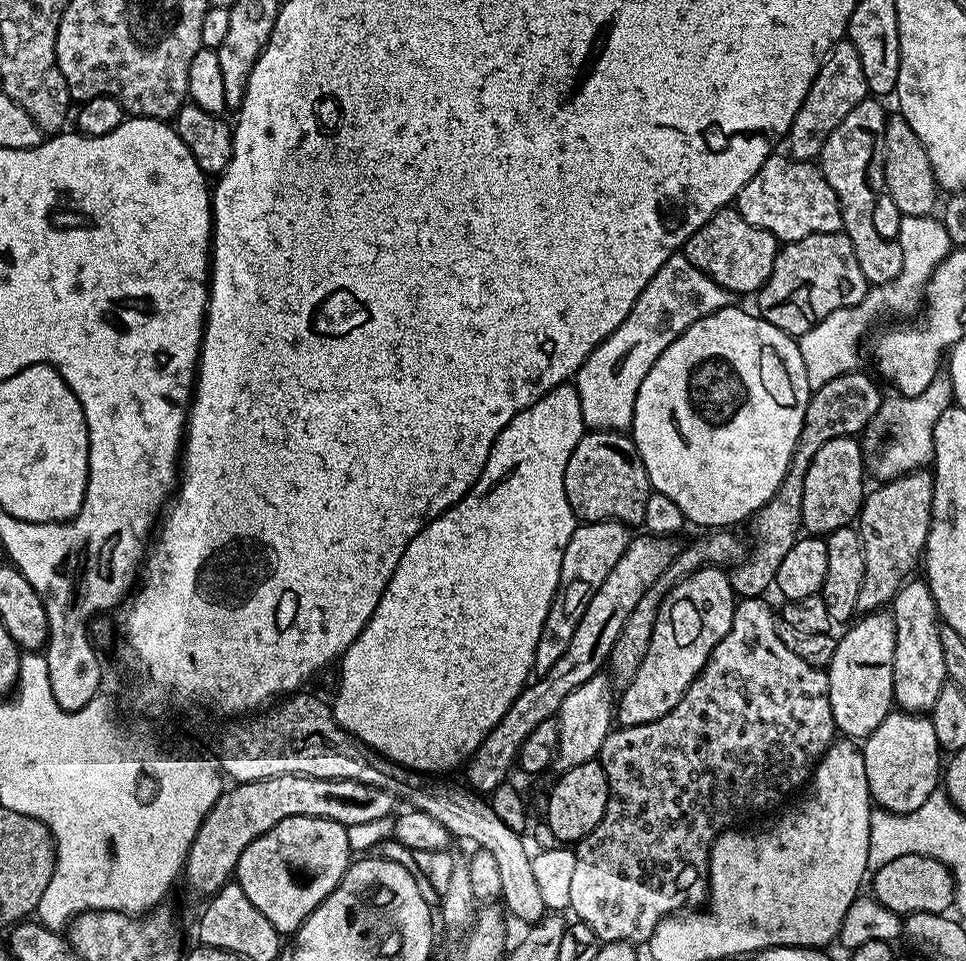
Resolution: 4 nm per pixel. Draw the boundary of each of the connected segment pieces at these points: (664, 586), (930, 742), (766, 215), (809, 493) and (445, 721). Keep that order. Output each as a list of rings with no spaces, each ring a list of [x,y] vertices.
[[[712,530],[701,540],[696,540],[693,544],[685,543],[681,547],[677,557],[670,562],[670,566],[666,568],[658,580],[639,600],[637,606],[634,606],[633,613],[630,614],[622,631],[618,636],[614,646],[611,647],[611,652],[608,655],[608,663],[606,665],[612,682],[612,688],[615,693],[625,692],[633,681],[635,674],[638,672],[638,667],[642,664],[642,658],[646,658],[646,650],[650,650],[650,638],[654,634],[654,622],[658,618],[658,610],[660,604],[664,601],[664,596],[678,582],[682,582],[690,574],[694,574],[699,568],[709,566],[731,566],[744,559],[746,555],[746,544],[735,536],[735,531],[732,530]]]
[[[903,710],[888,712],[886,718],[882,718],[882,726],[878,726],[878,730],[874,730],[874,734],[863,741],[862,751],[866,762],[868,793],[872,795],[873,805],[877,809],[894,814],[910,814],[916,812],[918,806],[922,806],[922,802],[930,798],[930,794],[937,792],[942,780],[942,749],[927,715]]]
[[[773,154],[766,158],[766,162],[762,162],[758,174],[754,174],[754,178],[750,178],[746,186],[742,186],[734,201],[734,207],[742,214],[742,218],[746,218],[746,222],[750,222],[750,226],[758,226],[774,234],[780,242],[801,240],[810,234],[830,234],[841,231],[844,227],[838,198],[830,182],[826,182],[826,178],[820,173],[819,167],[815,163],[794,160],[784,154]]]
[[[854,436],[834,438],[814,454],[802,494],[802,528],[805,533],[827,537],[829,532],[849,527],[859,517],[864,504],[866,487],[866,453],[861,441]]]
[[[565,382],[551,388],[546,395],[538,398],[534,406],[522,410],[500,431],[494,446],[490,450],[490,458],[486,458],[486,466],[482,474],[474,482],[474,486],[459,500],[454,507],[448,508],[438,518],[434,518],[420,533],[413,538],[410,546],[398,558],[398,566],[394,574],[390,574],[390,582],[386,582],[386,590],[362,634],[354,638],[344,655],[338,661],[340,668],[340,685],[336,688],[336,701],[331,701],[332,717],[340,727],[362,741],[367,748],[372,748],[381,756],[388,757],[394,764],[421,773],[429,774],[435,768],[448,768],[451,764],[467,761],[476,747],[486,738],[490,729],[510,710],[514,698],[529,683],[536,663],[534,654],[538,650],[538,638],[542,638],[542,622],[546,622],[546,614],[552,605],[554,594],[558,590],[558,578],[562,570],[562,554],[566,554],[566,546],[570,546],[570,538],[578,526],[578,521],[570,502],[566,498],[566,462],[570,462],[570,454],[574,454],[574,446],[584,437],[586,425],[582,418],[582,402],[578,402],[578,390],[575,383]]]

